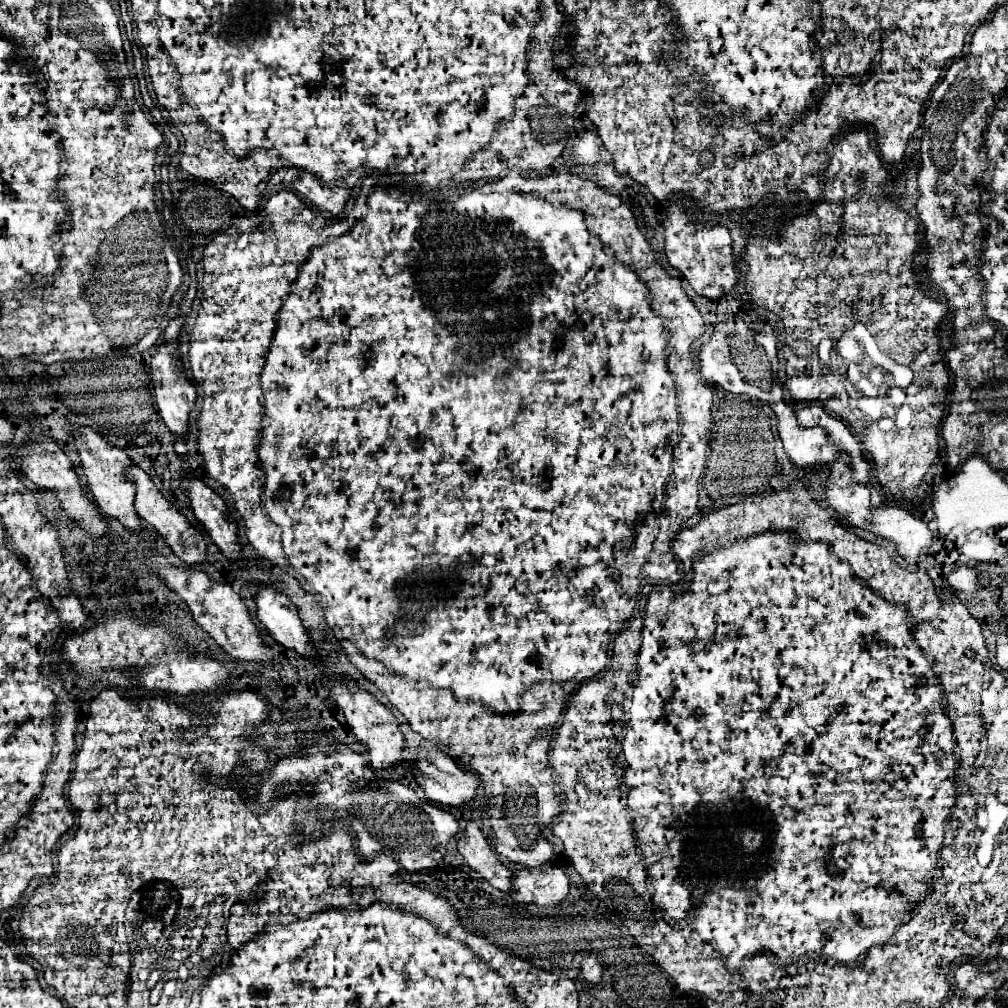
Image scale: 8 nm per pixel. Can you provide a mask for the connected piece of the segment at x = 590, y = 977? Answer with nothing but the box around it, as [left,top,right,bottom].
[580,954,603,982]

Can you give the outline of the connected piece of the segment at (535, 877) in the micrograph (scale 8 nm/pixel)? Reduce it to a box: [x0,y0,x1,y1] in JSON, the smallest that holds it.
[509,867,569,905]

